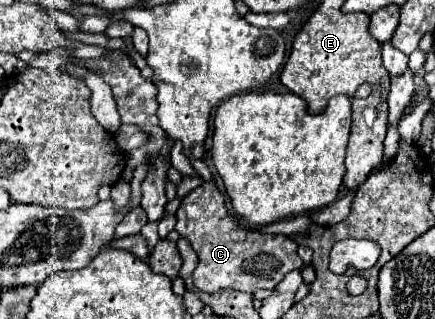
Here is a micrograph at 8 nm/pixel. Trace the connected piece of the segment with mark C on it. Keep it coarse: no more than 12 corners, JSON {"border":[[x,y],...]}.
{"border":[[213,181],[185,195],[175,229],[195,287],[275,289],[303,265],[293,237],[241,229]]}

